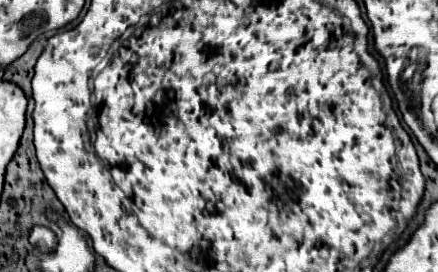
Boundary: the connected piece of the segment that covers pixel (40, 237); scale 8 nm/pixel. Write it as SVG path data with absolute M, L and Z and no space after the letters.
M34 227L30 231L30 243L36 245L40 251L52 251L54 245L56 245L56 237L46 227Z

